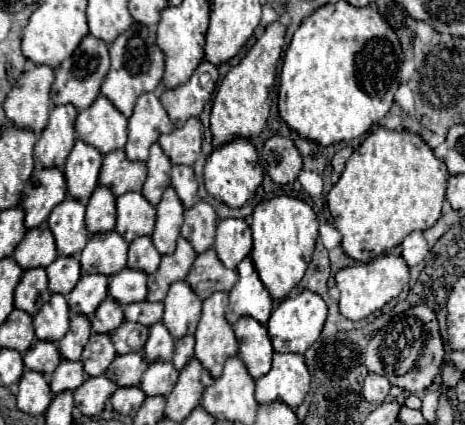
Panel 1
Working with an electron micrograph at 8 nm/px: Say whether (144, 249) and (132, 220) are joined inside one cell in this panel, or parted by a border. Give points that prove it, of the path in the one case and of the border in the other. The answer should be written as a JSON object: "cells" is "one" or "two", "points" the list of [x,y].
{"cells":"two","points":[[129,243],[132,243],[136,238],[138,238],[138,236],[151,237]]}

